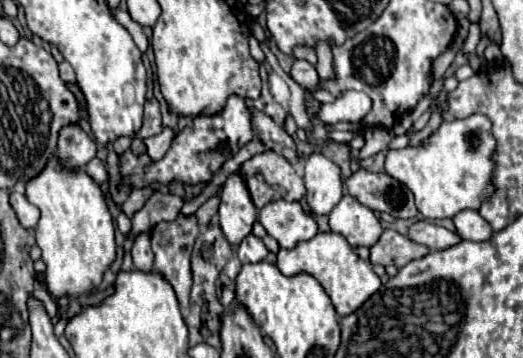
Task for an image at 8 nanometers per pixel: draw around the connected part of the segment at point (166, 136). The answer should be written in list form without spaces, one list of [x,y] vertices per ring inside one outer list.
[[[163,128],[163,132],[157,134],[157,136],[145,138],[147,156],[151,158],[151,162],[157,162],[157,160],[161,160],[165,156],[165,152],[171,146],[171,140],[173,140],[173,130],[169,130],[169,128]]]

